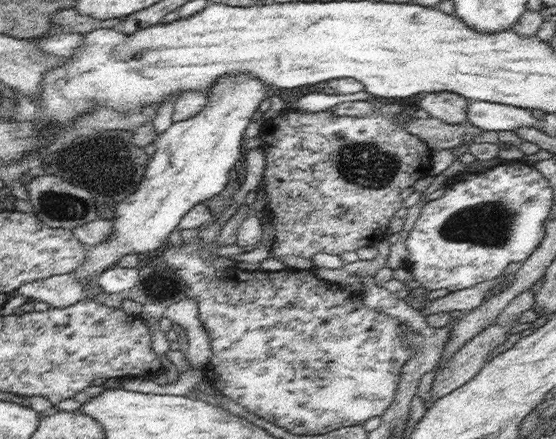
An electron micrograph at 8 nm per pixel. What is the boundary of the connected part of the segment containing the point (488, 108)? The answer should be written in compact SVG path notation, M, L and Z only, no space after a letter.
M470 100L467 121L483 131L495 132L515 131L520 126L538 128L539 124L529 109L480 100Z

